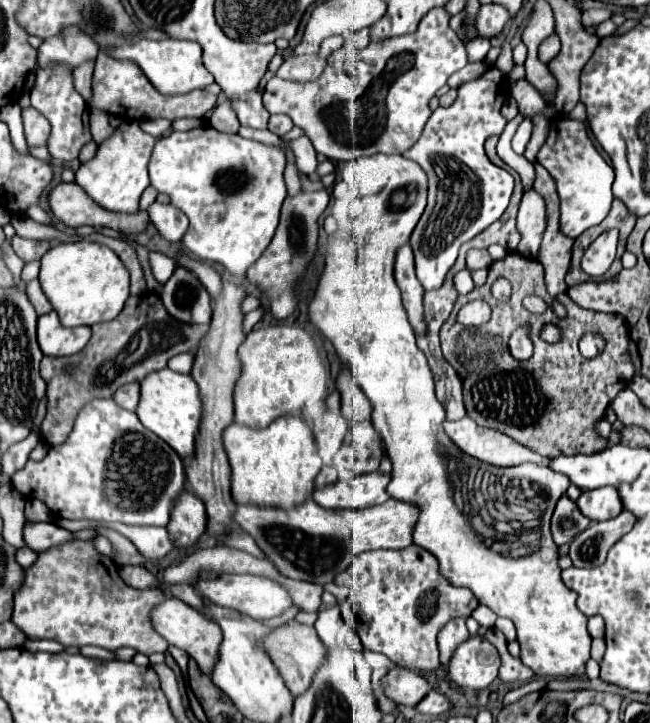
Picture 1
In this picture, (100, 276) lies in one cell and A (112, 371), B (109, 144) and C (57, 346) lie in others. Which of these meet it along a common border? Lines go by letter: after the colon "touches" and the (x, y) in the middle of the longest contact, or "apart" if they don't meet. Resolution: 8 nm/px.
A: touches (115, 316)
B: apart
C: touches (67, 326)

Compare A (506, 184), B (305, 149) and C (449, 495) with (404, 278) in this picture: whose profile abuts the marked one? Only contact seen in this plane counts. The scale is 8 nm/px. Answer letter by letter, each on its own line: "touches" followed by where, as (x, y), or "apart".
A: touches (414, 266)
B: apart
C: touches (400, 291)

